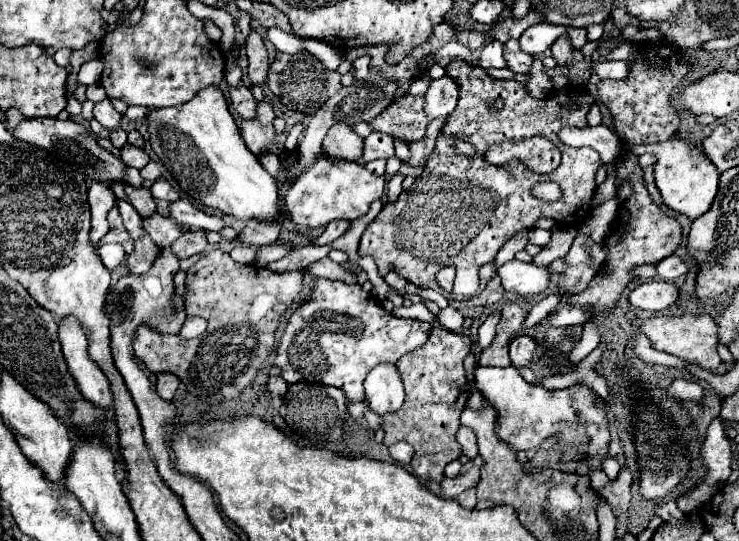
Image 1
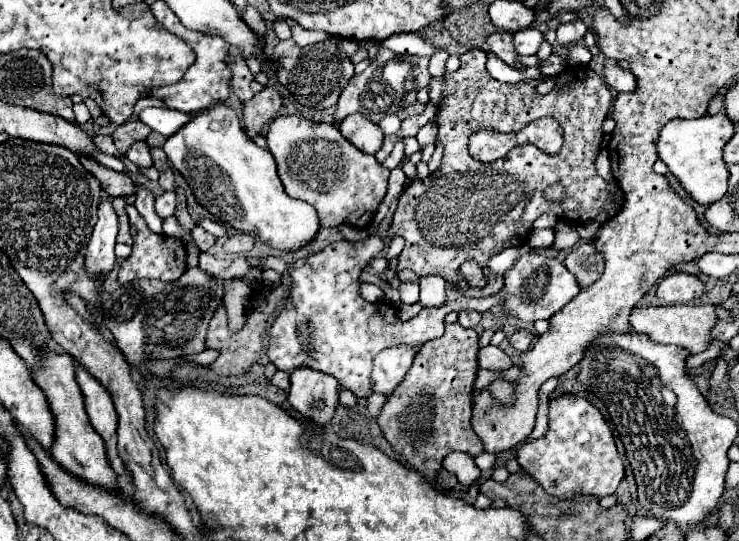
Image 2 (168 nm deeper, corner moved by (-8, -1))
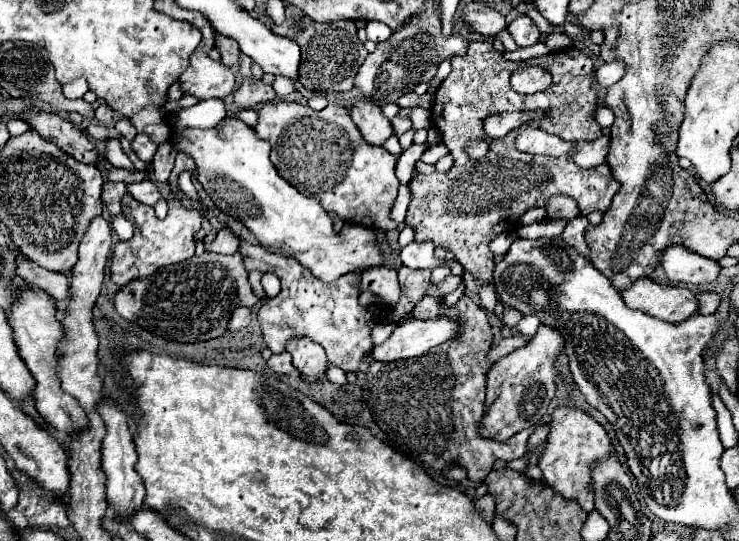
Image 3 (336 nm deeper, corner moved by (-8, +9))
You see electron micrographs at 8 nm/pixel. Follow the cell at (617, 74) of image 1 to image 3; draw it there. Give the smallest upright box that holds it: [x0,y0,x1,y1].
[596,60,624,88]

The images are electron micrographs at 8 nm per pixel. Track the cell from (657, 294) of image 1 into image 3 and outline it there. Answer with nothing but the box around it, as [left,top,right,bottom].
[662,246,720,284]

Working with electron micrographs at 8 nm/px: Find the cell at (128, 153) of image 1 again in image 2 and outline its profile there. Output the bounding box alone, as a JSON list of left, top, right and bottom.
[126,142,152,166]

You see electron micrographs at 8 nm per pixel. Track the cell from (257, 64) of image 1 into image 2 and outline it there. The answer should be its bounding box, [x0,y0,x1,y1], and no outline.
[242,6,266,36]

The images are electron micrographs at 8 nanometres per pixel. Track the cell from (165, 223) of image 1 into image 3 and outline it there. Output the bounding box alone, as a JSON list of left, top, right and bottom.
[106,138,134,170]

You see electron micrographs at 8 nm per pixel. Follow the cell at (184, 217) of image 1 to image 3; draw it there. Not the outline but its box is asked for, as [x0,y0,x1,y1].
[128,180,162,206]

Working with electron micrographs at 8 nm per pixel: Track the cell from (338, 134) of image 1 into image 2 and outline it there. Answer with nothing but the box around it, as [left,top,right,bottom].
[340,114,384,154]

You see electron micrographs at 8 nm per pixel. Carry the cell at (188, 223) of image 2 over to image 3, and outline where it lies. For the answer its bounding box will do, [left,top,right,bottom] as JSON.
[112,152,204,286]

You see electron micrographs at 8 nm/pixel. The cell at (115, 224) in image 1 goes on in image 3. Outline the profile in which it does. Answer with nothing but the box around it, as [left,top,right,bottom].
[102,182,126,216]

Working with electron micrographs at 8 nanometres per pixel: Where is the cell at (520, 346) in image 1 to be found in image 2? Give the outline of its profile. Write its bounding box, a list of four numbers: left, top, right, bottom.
[510,330,534,352]

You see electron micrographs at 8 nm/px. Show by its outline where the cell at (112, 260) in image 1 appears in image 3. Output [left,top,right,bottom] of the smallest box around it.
[110,216,132,240]

